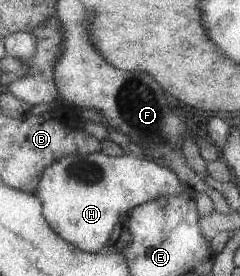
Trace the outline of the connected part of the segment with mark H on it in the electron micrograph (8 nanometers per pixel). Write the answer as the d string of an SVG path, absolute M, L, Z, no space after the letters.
M131 148L121 156L111 156L103 152L90 154L83 152L67 154L59 158L45 170L38 187L38 196L43 200L44 214L53 229L67 241L87 252L95 253L95 251L103 251L107 245L110 245L111 236L119 221L138 205L159 196L177 195L182 187L183 184L175 172L158 165L155 160L146 158L141 152Z

